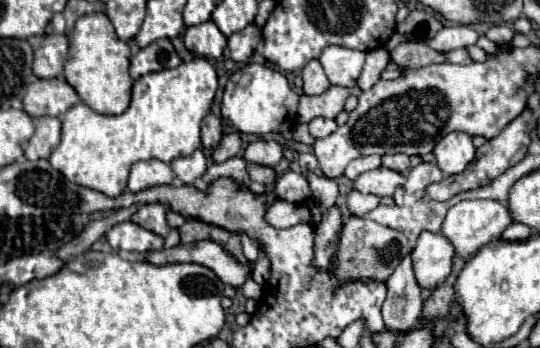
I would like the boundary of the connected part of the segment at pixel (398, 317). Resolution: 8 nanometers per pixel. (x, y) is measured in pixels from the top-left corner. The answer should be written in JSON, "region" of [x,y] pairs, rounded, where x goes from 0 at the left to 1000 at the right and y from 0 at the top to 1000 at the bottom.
{"region":[[[752,736],[715,810],[719,845],[707,879],[711,937],[722,954],[759,954],[770,943],[781,897],[781,833],[763,782],[763,747]]]}

